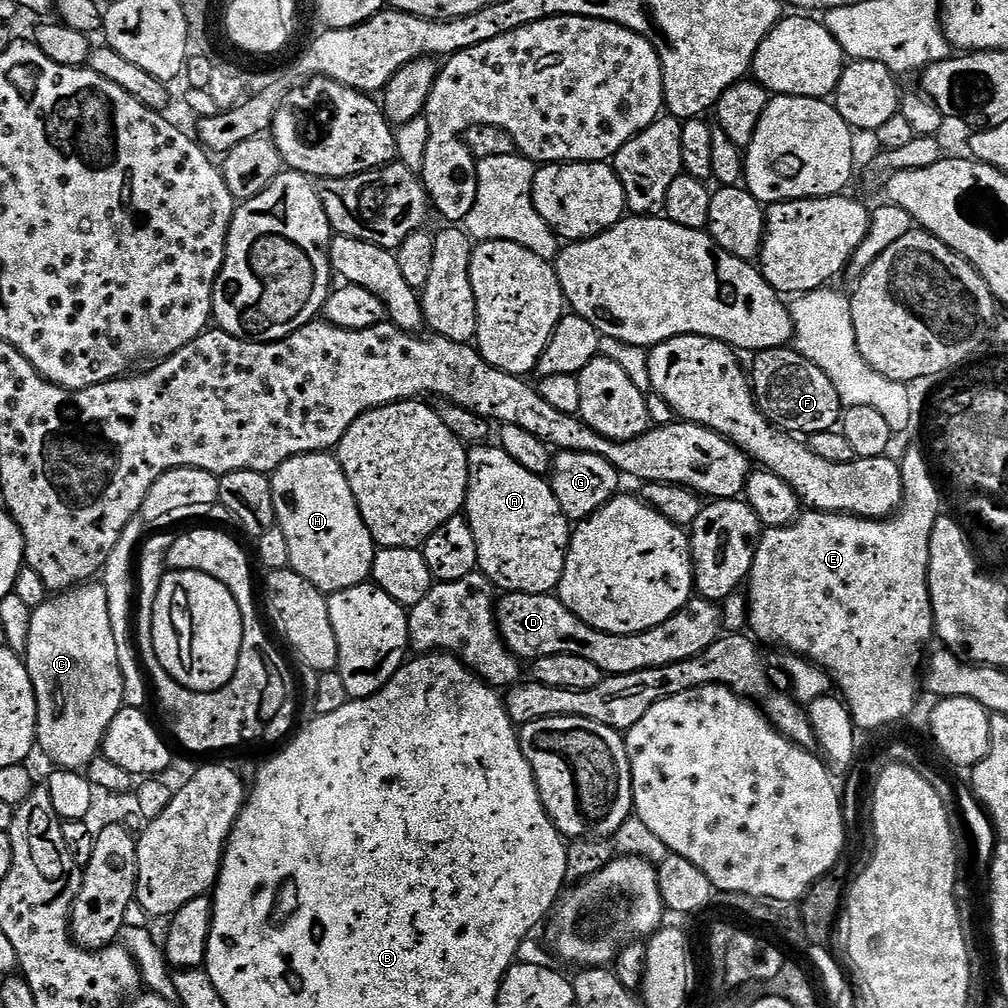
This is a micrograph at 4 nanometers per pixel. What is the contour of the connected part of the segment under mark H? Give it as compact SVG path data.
M311 452L305 456L295 456L282 462L282 466L278 466L276 471L271 473L270 479L276 523L282 534L286 534L286 543L290 549L288 567L302 574L306 582L310 582L325 594L341 592L350 586L365 583L372 575L372 563L378 545L358 510L358 502L350 490L350 482L346 482L346 474L335 455L328 452Z

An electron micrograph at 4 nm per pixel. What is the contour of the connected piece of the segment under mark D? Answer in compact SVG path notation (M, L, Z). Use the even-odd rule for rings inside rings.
M505 592L499 597L496 605L496 624L500 628L500 636L504 644L521 661L531 662L544 656L554 654L574 654L578 658L586 658L586 662L594 662L598 670L609 676L621 676L638 670L646 670L654 666L666 666L670 662L682 662L682 658L694 658L694 654L702 654L706 646L710 646L722 635L721 609L711 600L693 598L678 614L666 618L658 626L645 632L623 636L610 634L582 622L562 601L559 595L522 594L521 592Z

